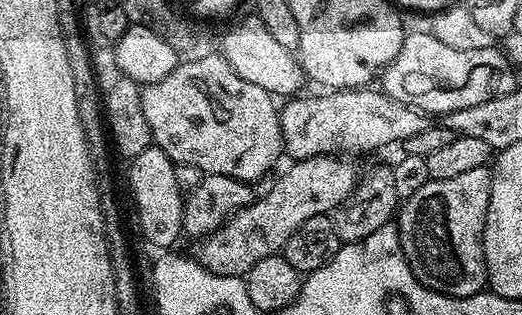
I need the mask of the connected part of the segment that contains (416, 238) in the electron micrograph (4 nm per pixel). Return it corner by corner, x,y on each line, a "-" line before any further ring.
482,166
464,172
462,176
453,176
453,180
427,180
424,183
408,198
406,195
405,201
397,210
399,248
407,257
413,276
417,276
417,280
421,280
424,286
454,298
468,298
484,293
487,286
487,265
483,251
483,233
489,212
490,169

